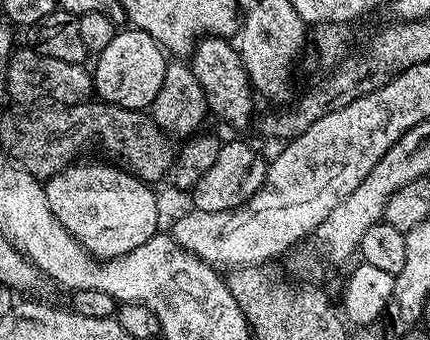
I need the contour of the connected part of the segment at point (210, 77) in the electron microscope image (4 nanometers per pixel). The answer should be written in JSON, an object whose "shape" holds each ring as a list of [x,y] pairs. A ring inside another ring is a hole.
{"shape":[[[204,37],[194,46],[188,58],[191,71],[196,75],[206,96],[209,112],[214,113],[226,125],[234,129],[251,128],[255,120],[254,101],[256,94],[251,86],[250,77],[242,66],[242,56],[225,37]]]}

